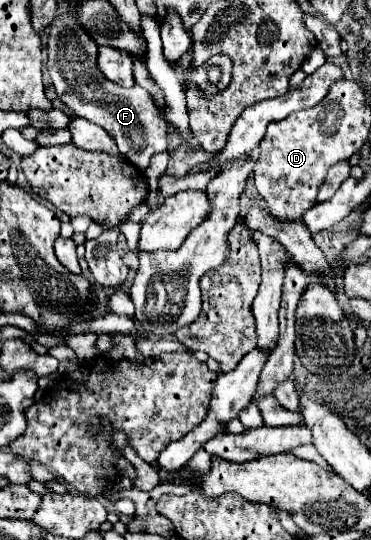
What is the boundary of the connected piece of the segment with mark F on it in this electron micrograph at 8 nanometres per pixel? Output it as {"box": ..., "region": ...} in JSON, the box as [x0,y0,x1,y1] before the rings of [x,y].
{"box":[48,19,168,171],"region":[[[66,19],[66,23],[52,23],[48,29],[48,71],[52,77],[52,85],[60,97],[60,101],[74,113],[80,115],[102,129],[116,141],[120,153],[136,165],[140,171],[146,171],[150,165],[150,157],[154,153],[162,153],[168,147],[166,139],[166,121],[162,113],[156,109],[148,91],[140,85],[124,89],[112,81],[108,81],[96,67],[96,43],[90,35],[74,21]]]}

